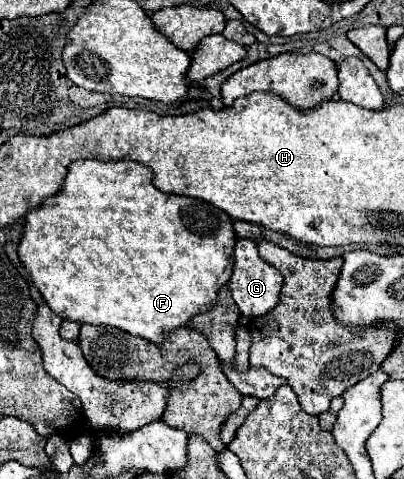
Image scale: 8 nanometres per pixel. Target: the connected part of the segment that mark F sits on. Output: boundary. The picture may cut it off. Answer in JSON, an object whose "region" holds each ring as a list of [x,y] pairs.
{"region":[[[75,160],[73,166],[67,168],[67,176],[63,180],[63,186],[57,194],[49,196],[47,200],[43,200],[43,204],[35,210],[29,210],[25,214],[25,226],[23,226],[23,234],[19,240],[19,260],[23,264],[23,268],[29,272],[29,278],[33,282],[33,286],[41,292],[43,300],[47,302],[47,306],[61,318],[61,320],[73,320],[79,324],[107,324],[107,326],[115,326],[121,328],[133,336],[141,336],[147,338],[151,342],[163,342],[173,330],[187,326],[187,322],[213,308],[213,304],[217,302],[217,292],[219,288],[229,282],[231,278],[231,268],[233,268],[233,248],[235,248],[235,232],[233,232],[233,222],[231,218],[215,208],[213,204],[207,204],[205,200],[197,200],[197,198],[189,198],[189,196],[177,196],[177,194],[165,194],[161,190],[157,190],[151,182],[153,172],[147,166],[141,166],[137,162],[131,160],[123,160],[123,162],[101,162],[101,160]]]}

